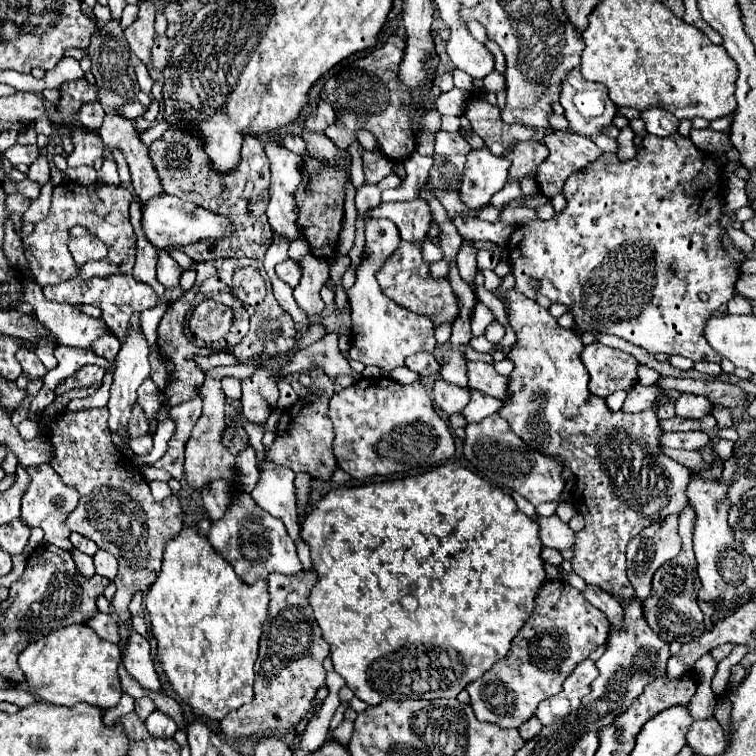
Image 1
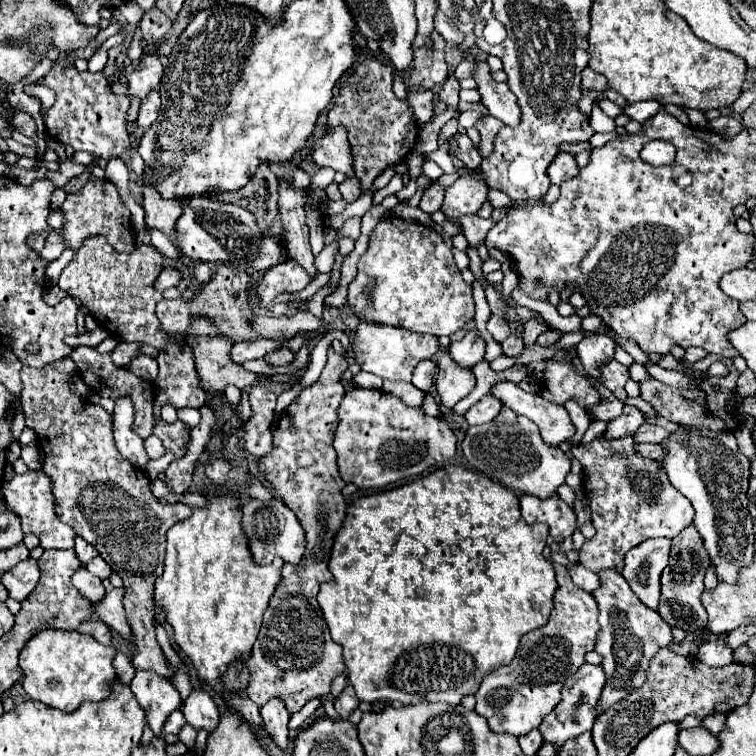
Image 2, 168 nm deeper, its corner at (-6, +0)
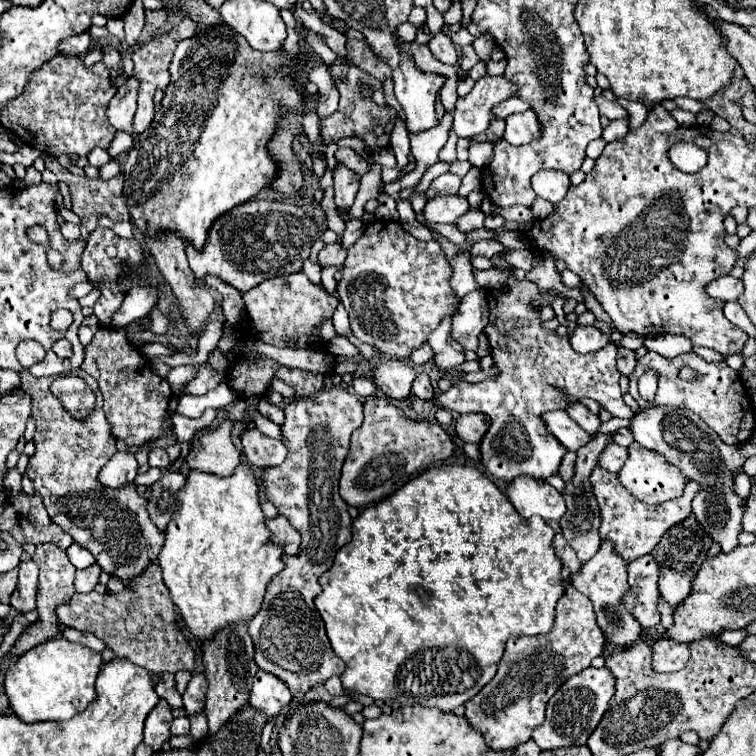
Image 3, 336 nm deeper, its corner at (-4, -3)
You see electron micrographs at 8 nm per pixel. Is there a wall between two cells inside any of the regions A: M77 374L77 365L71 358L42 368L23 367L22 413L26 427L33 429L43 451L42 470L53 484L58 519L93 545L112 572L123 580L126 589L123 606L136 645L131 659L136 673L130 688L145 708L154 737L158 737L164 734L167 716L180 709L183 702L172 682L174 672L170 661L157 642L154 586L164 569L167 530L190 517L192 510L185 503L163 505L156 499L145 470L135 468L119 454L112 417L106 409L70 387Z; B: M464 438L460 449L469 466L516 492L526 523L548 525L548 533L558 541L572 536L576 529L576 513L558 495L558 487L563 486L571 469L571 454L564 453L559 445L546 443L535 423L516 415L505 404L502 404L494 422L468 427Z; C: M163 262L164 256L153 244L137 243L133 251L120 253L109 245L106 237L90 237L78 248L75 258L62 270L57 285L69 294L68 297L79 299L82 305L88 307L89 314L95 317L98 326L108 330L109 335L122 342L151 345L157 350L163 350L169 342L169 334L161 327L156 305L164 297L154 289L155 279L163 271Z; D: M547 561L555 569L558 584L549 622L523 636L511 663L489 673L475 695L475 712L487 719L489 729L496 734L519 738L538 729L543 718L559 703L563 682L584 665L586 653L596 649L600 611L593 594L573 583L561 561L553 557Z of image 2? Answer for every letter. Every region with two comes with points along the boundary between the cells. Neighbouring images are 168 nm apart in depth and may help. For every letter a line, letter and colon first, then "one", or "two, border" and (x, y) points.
A: two, border (136, 670), (139, 668), (150, 670), (171, 680)
B: two, border (557, 492), (555, 491), (546, 497), (534, 496), (527, 492), (519, 495)
C: one
D: one

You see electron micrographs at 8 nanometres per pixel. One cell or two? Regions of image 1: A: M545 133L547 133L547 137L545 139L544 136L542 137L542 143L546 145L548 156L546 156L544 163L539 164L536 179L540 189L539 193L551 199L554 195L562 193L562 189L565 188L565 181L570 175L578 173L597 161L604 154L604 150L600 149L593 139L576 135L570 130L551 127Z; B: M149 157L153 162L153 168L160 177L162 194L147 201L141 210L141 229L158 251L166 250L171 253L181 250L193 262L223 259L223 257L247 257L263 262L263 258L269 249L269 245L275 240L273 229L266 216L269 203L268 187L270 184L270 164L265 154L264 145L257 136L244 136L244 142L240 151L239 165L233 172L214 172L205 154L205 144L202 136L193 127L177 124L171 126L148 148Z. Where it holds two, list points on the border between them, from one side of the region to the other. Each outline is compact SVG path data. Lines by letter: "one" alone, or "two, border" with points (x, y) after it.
A: one
B: two, border (163, 192), (221, 214), (231, 226), (229, 232), (218, 239), (170, 244), (165, 249)

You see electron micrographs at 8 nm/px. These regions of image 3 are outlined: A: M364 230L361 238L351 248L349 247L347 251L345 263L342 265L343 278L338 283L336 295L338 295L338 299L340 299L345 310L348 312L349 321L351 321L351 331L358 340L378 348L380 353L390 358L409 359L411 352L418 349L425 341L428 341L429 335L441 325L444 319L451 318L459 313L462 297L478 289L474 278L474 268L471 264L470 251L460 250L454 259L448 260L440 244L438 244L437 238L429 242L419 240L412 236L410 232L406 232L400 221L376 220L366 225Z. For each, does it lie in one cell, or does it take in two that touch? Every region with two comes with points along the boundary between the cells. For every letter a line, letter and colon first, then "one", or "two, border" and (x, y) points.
A: two, border (449, 260), (448, 263), (452, 268), (450, 283), (452, 289), (461, 297)

